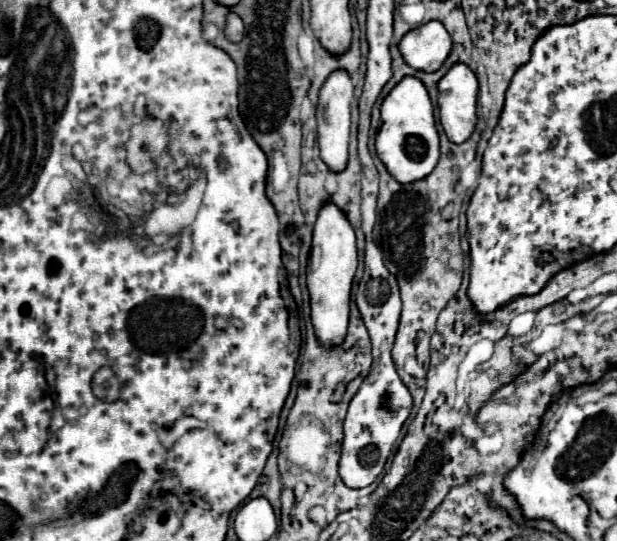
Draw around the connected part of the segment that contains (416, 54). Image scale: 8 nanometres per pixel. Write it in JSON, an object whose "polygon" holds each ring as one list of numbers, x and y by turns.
{"polygon":[[432,20,420,28,410,30,398,48,412,68,422,72,436,72,450,54,452,38,442,22]]}

